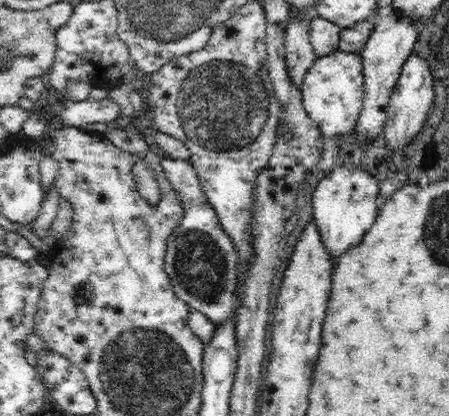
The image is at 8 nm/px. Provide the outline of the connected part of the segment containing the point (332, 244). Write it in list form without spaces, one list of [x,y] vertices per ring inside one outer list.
[[[344,165],[335,168],[318,182],[312,197],[313,219],[326,252],[332,256],[342,256],[348,248],[362,242],[362,236],[370,230],[378,218],[376,196],[378,196],[378,180],[372,174],[364,172],[362,168]]]

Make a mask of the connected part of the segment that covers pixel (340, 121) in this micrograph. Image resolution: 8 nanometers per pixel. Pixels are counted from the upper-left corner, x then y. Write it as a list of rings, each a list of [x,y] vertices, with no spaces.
[[[339,48],[314,61],[300,84],[303,108],[318,125],[324,138],[345,135],[355,126],[362,110],[364,97],[363,64],[360,53],[341,51]]]

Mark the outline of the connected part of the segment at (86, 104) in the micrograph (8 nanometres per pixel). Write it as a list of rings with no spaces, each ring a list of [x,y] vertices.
[[[106,97],[100,101],[87,99],[81,102],[72,101],[65,98],[60,117],[62,123],[68,126],[84,129],[86,124],[105,123],[117,119],[121,113],[118,104]]]

